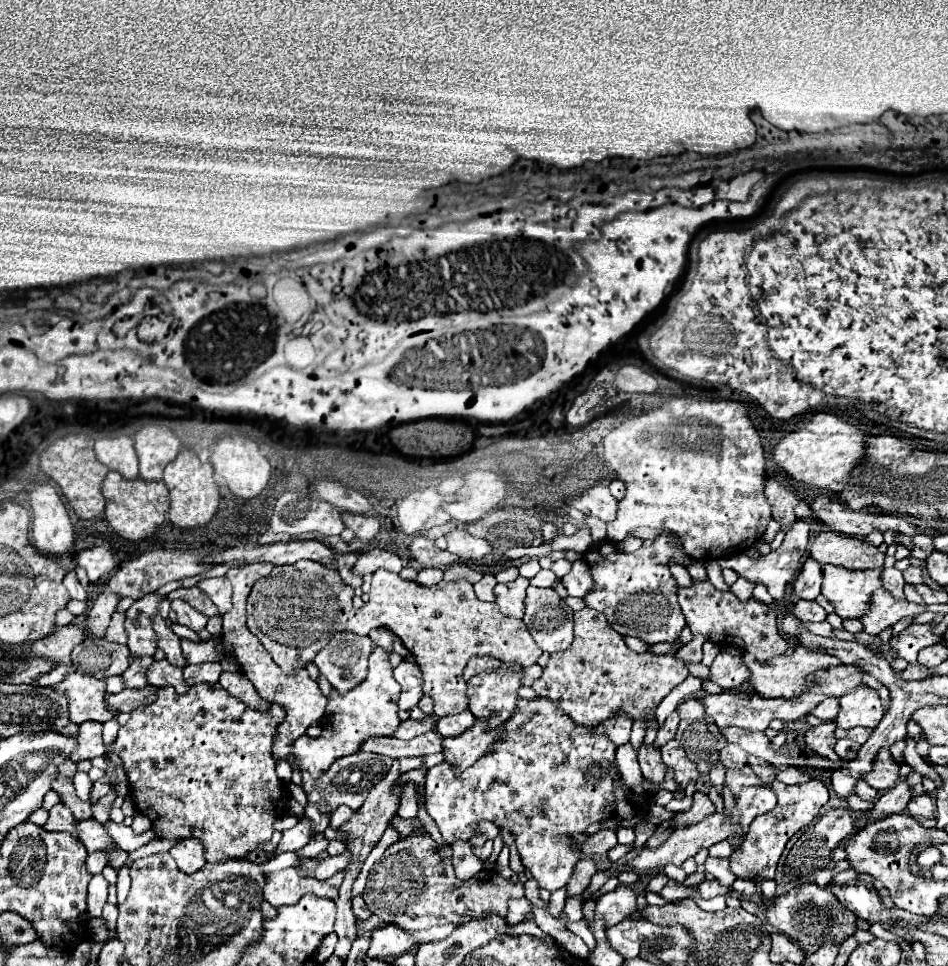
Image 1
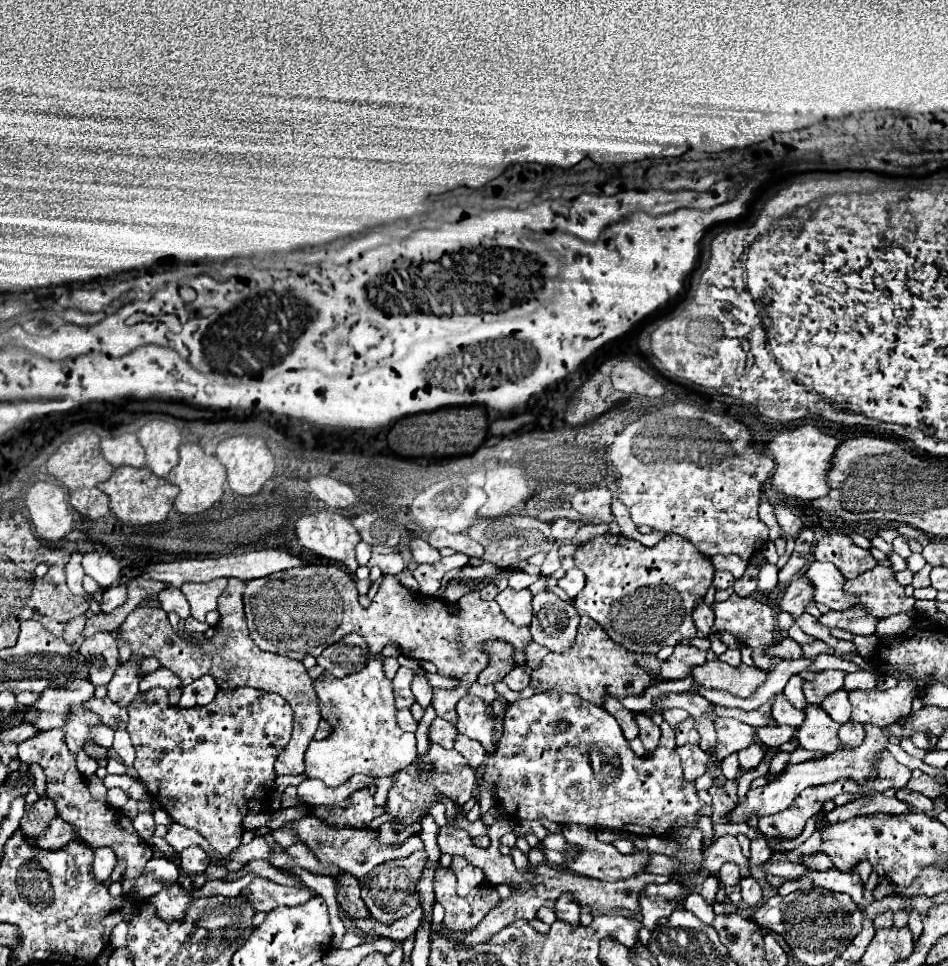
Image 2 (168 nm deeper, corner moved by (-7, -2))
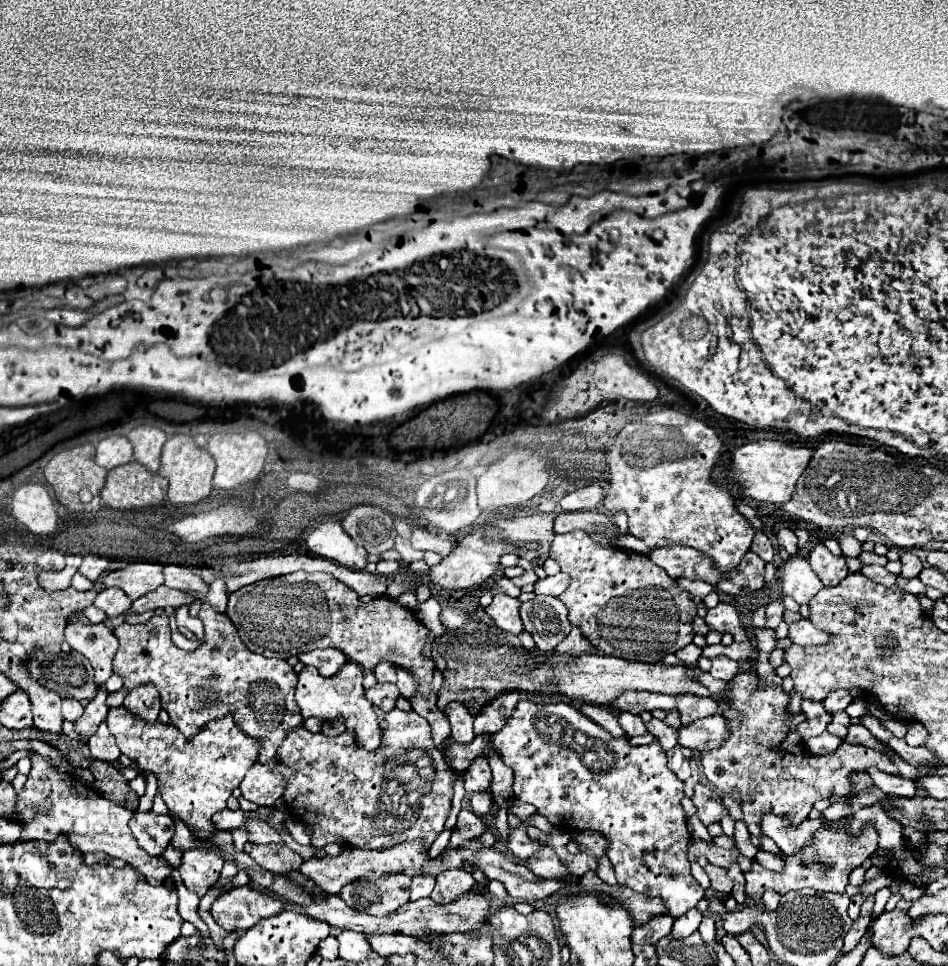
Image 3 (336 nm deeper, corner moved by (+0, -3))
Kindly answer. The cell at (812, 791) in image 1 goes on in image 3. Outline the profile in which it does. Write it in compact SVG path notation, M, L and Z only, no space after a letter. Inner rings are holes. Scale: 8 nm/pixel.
M755 670L741 672L729 682L715 680L709 672L697 676L697 680L711 694L723 694L725 700L729 702L729 706L741 712L741 718L727 720L729 738L725 738L723 746L719 746L717 750L703 750L703 752L699 752L699 756L701 756L701 772L709 780L711 786L715 786L723 794L731 794L733 790L739 790L739 798L737 800L739 800L739 806L741 806L741 810L745 814L743 822L747 824L747 830L753 836L761 836L759 820L767 812L773 812L777 816L787 816L789 820L793 820L793 824L801 824L807 818L807 814L811 812L811 808L813 808L813 804L817 800L831 798L831 796L845 798L851 792L849 774L855 772L855 770L865 770L867 766L877 766L879 770L883 770L887 774L899 774L897 766L889 760L889 756L885 756L883 752L879 752L875 748L867 748L867 746L851 746L851 744L843 742L835 754L827 754L825 758L811 756L805 750L805 746L801 742L801 736L797 734L797 724L801 724L805 720L805 716L799 714L791 722L787 722L785 714L789 710L789 694L781 686L759 688L761 680L759 680Z

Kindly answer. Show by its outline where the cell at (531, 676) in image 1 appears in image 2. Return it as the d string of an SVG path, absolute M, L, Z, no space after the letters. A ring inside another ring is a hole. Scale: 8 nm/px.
M516 665L504 681L512 691L522 691L530 683L530 673L532 673L532 669L528 665Z

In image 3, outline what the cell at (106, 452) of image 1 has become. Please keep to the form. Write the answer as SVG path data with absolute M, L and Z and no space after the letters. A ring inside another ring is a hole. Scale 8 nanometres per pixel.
M107 436L97 444L95 462L107 470L133 462L133 446L125 436Z

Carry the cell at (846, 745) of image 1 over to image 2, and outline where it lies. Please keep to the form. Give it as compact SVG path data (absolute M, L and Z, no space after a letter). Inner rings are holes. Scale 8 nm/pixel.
M850 721L846 725L842 725L838 729L838 739L842 745L854 749L856 745L860 745L860 741L864 741L864 727L862 725L852 725Z

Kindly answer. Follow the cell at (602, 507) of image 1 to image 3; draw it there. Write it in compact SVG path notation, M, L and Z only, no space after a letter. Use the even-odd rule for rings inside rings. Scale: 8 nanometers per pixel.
M591 484L585 488L579 488L565 498L561 498L559 506L563 512L577 512L577 510L597 510L603 502L603 490L599 484Z

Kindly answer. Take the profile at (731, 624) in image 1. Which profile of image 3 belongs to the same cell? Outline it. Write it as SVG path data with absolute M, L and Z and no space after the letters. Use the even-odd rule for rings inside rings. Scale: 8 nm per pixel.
M717 604L715 608L707 610L705 614L705 624L709 626L709 630L717 630L717 632L731 632L735 642L745 642L749 640L745 628L741 626L741 618L739 612L735 610L735 606L729 604Z

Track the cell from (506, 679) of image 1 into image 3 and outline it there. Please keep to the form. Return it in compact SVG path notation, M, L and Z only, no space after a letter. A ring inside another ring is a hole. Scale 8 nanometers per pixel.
M451 702L445 706L445 714L451 724L451 738L461 744L469 744L475 734L473 734L473 716L461 702Z

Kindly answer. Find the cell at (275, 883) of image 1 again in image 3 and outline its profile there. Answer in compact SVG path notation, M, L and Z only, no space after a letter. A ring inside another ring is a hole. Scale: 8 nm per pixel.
M247 886L233 888L221 894L209 908L213 920L227 932L247 932L261 918L271 918L279 914L283 902L273 894L263 894L249 890Z

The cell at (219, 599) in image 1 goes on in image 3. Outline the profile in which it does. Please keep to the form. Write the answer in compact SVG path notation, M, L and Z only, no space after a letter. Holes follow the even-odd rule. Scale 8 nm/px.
M165 566L163 568L163 576L165 576L165 586L169 588L177 588L183 592L195 592L197 598L203 598L209 590L209 586L201 580L199 574L195 574L191 568L183 568L183 566Z

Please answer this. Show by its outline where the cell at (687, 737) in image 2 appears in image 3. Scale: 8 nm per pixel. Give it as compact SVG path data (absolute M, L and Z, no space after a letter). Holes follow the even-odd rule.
M651 718L647 722L647 730L649 730L649 734L653 734L657 738L657 742L661 744L661 748L665 752L671 750L677 744L677 730L671 728L671 726L667 726L665 722L661 722L657 718Z

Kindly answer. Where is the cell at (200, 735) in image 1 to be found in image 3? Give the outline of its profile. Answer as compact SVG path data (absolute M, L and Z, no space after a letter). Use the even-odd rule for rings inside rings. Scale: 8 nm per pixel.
M123 706L109 710L107 726L117 740L121 754L131 758L141 772L153 772L157 776L167 808L201 838L215 832L211 816L225 808L233 788L241 784L245 772L257 762L261 746L257 738L249 738L241 732L231 714L217 722L209 722L197 736L193 736L193 740L185 740L175 726L137 720Z

